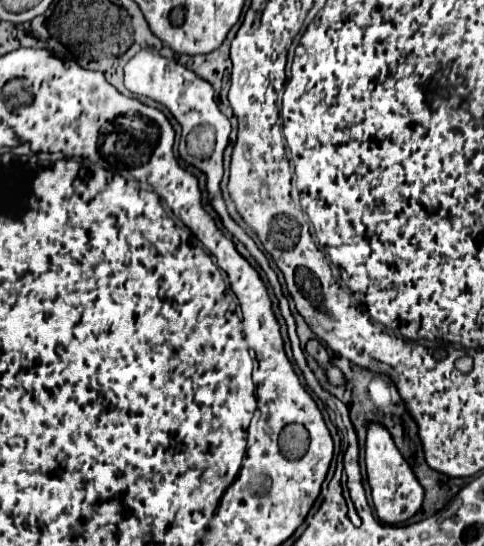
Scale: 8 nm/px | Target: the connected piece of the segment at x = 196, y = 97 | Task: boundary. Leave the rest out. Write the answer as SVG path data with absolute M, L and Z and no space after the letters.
M149 50L137 52L137 54L127 62L127 66L125 66L125 86L127 86L133 94L147 96L147 98L163 104L165 108L169 108L171 114L177 118L177 122L183 126L183 136L187 136L187 134L189 134L195 126L199 126L199 124L209 124L209 126L215 128L215 134L217 134L217 144L215 144L215 174L205 174L205 178L207 178L207 200L209 200L209 204L213 206L213 210L219 214L223 226L225 226L239 242L245 244L245 248L249 250L249 254L251 254L257 261L259 267L265 272L265 276L267 276L267 280L269 280L269 284L271 284L271 288L273 288L273 292L275 292L275 296L277 296L277 300L279 300L279 310L281 310L281 314L283 318L285 318L287 332L289 332L289 338L291 338L293 358L295 358L299 370L303 372L307 386L319 396L319 400L327 402L327 400L331 398L331 394L325 392L325 390L319 386L317 378L313 376L313 372L309 370L309 366L307 366L307 362L305 362L305 354L303 354L303 350L301 350L301 346L299 346L299 338L297 338L297 332L295 332L295 320L293 320L293 316L291 316L291 312L289 312L289 308L287 308L287 298L285 298L283 292L281 292L281 284L279 284L279 280L277 280L277 274L275 274L270 267L266 254L229 218L229 214L227 214L227 210L225 210L225 202L223 202L223 198L221 198L219 182L221 182L221 178L223 178L223 150L225 150L225 146L227 146L227 142L229 142L231 124L229 124L229 120L221 114L221 110L217 108L217 102L215 102L215 96L213 96L213 86L211 86L207 80L199 78L193 70L181 66L179 62L167 60L167 58L159 56L157 52L149 52Z

